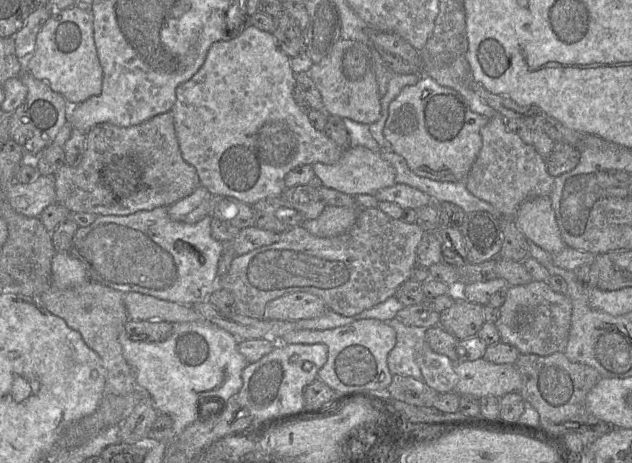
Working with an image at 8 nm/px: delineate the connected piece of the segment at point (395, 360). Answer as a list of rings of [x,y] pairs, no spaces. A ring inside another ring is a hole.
[[[396,318],[384,322],[396,333],[396,344],[387,358],[387,365],[392,376],[410,376],[418,381],[423,381],[421,370],[415,361],[415,355],[417,341],[421,339],[421,333],[425,329],[406,326]]]

